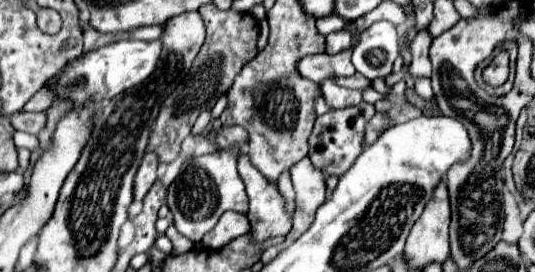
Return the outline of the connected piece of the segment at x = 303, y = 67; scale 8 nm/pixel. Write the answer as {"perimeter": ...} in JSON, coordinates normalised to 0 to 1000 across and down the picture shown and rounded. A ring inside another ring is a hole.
{"perimeter":[[[649,184],[626,206],[574,206],[555,235],[555,265],[559,279],[596,309],[611,279],[660,279],[664,243],[656,235],[656,184]]]}

